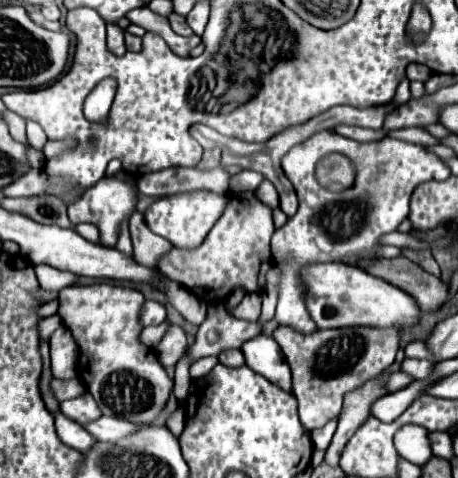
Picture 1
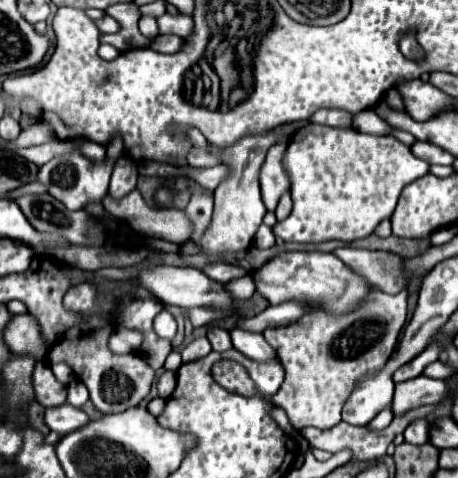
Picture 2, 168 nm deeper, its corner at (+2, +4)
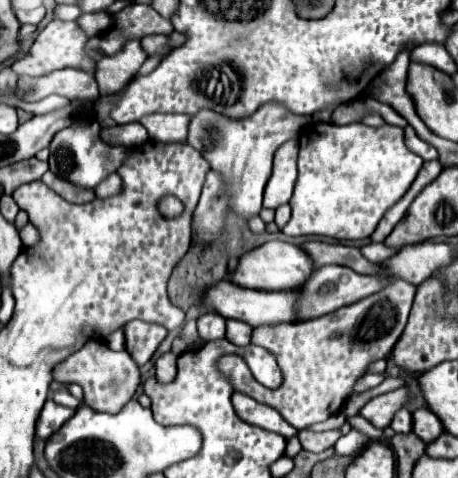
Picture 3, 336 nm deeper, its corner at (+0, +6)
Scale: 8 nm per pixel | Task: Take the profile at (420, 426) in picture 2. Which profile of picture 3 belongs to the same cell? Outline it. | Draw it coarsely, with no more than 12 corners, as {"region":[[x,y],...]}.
{"region":[[399,410],[391,428],[399,434],[413,432],[413,416]]}

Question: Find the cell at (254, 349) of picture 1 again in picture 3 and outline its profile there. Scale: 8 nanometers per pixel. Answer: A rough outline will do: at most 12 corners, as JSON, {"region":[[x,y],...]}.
{"region":[[227,320],[227,340],[237,346],[251,344],[253,328]]}

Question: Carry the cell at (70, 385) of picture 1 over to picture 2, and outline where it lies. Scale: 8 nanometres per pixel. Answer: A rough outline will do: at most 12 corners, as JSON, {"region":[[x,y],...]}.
{"region":[[37,362],[33,386],[41,406],[59,406],[67,388],[59,386],[47,362]]}

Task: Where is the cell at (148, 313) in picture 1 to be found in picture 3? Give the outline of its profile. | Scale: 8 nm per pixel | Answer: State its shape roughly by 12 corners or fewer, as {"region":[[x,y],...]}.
{"region":[[125,324],[127,352],[143,366],[165,340],[163,326]]}

